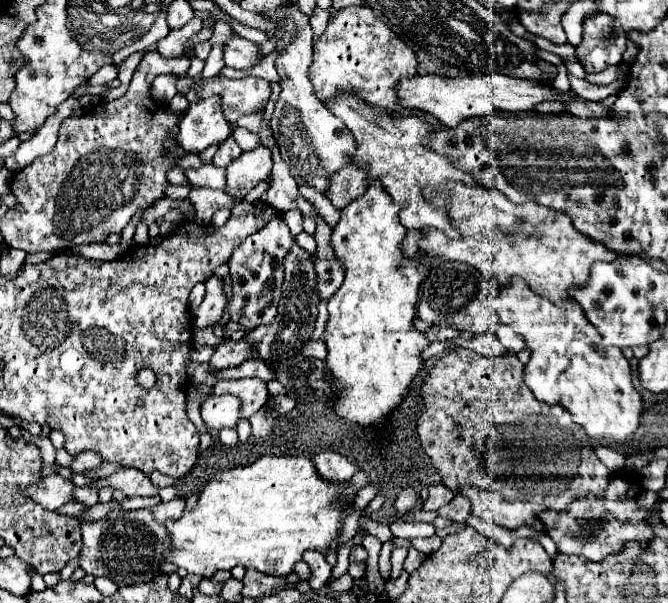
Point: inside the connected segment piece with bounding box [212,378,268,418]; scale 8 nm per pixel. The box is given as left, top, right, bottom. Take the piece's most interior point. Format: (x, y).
(252, 392)

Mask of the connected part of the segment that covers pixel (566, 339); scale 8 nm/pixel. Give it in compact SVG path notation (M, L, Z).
M512 280L512 284L504 284L500 294L492 300L500 322L516 328L518 334L530 346L530 362L524 368L524 382L534 392L534 396L546 404L562 404L570 414L572 420L582 426L594 442L612 440L616 444L626 444L634 438L634 432L640 426L640 416L644 410L644 402L640 392L634 388L630 362L624 358L620 348L602 348L600 346L600 332L598 328L584 316L580 304L572 300L566 308L556 308L548 298L536 296L530 288L524 288L522 280Z

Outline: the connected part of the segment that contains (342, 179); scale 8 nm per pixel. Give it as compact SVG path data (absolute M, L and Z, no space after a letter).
M350 164L348 168L342 168L342 172L336 172L336 176L332 176L332 188L328 190L328 198L340 210L358 196L362 196L366 188L368 188L368 172L358 164Z

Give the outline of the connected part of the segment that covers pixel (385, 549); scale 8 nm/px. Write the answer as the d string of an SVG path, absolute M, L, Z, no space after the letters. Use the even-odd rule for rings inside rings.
M390 541L382 544L378 564L380 575L384 580L387 580L390 577L391 572L390 557L393 548L394 546Z

